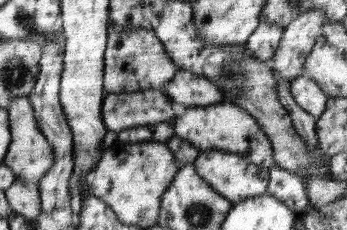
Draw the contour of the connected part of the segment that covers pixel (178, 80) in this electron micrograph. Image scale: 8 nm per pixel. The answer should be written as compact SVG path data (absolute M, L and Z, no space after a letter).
M179 68L162 89L180 111L190 106L207 106L224 101L222 91L204 74Z

